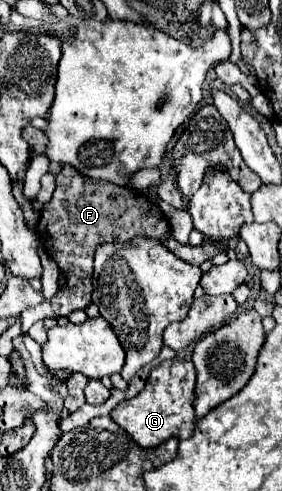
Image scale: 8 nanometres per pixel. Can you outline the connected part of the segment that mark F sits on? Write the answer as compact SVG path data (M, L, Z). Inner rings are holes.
M65 165L55 177L55 185L57 187L51 201L41 209L41 219L37 221L35 233L65 275L65 287L59 289L53 299L43 299L37 307L21 313L23 333L27 333L39 319L65 317L71 311L85 309L91 303L93 255L101 243L127 243L137 235L161 239L169 231L169 223L157 203L143 193L135 193L105 181L95 183L95 179L81 177L81 173L69 165Z

